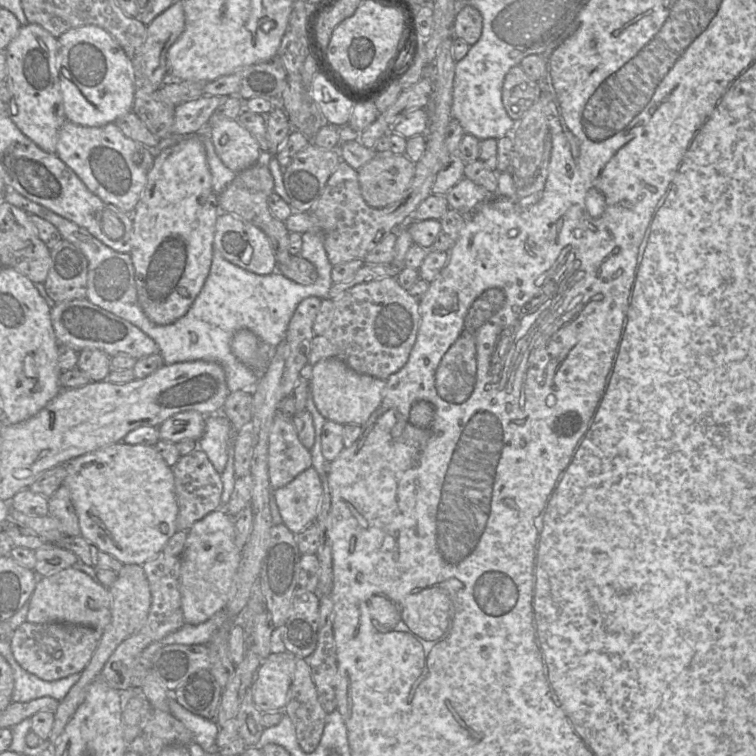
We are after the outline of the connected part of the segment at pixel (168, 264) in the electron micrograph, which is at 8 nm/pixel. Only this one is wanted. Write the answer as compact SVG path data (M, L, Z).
M202 134L188 135L156 155L141 198L131 213L133 234L130 251L138 300L144 313L153 323L174 323L189 311L199 295L210 272L215 226L220 213L218 195L213 190Z

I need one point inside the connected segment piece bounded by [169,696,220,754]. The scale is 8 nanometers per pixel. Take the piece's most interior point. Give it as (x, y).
(204, 731)

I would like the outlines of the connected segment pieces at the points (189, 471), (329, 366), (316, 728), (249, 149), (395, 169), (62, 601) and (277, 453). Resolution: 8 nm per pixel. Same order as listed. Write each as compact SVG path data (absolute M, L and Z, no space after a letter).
M199 448L181 456L171 468L178 504L176 526L179 531L188 531L196 521L221 507L223 491L221 474L215 470L206 453Z
M329 357L309 367L306 372L310 391L319 413L329 421L342 425L364 425L382 402L386 381L359 373L344 361Z
M293 657L292 682L284 711L291 719L301 749L313 752L322 737L327 713L318 700L311 669L304 658Z
M237 119L219 120L206 130L216 154L230 170L238 173L261 160L257 140Z
M384 151L357 172L365 202L373 208L385 208L407 195L414 179L415 163L405 154Z
M70 567L57 573L38 577L35 590L29 600L26 622L33 624L61 622L103 631L111 622L111 618L109 589L83 571Z
M278 409L268 440L268 474L272 490L285 486L310 467L310 450L300 442L293 420L287 419Z

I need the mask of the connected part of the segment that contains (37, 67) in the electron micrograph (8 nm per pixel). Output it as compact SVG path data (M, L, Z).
M37 24L21 26L5 49L10 99L6 114L18 129L45 152L56 154L58 133L66 122L58 76L58 39Z

